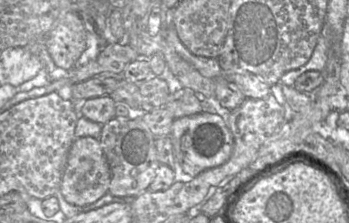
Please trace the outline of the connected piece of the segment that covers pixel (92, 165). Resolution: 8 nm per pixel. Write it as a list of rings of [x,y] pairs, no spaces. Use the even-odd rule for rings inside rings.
[[[81,137],[73,141],[62,175],[59,193],[75,206],[90,205],[108,193],[111,171],[98,138]]]

